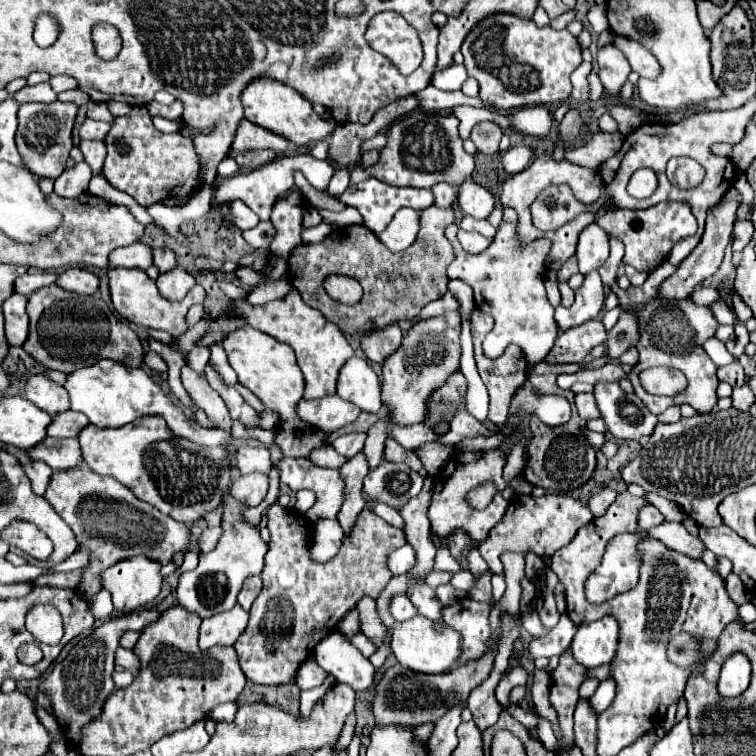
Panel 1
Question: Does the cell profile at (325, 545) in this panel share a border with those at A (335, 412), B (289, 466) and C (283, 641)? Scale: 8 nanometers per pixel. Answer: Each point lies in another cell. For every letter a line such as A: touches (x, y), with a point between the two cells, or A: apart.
A: apart
B: touches (323, 518)
C: touches (309, 549)

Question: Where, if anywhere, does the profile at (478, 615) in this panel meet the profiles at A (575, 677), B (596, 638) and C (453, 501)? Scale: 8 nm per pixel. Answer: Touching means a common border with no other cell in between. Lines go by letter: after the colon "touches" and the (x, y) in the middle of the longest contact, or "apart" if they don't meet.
A: apart
B: apart
C: apart

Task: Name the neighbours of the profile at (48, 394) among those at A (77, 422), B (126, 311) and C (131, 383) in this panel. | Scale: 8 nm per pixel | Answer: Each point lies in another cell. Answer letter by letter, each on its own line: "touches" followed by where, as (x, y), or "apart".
A: touches (60, 411)
B: apart
C: touches (67, 395)

